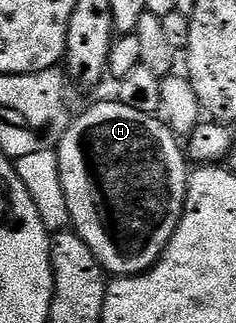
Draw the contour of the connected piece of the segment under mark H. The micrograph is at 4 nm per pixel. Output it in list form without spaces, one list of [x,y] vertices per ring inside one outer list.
[[[110,100],[95,103],[78,118],[76,115],[57,143],[59,180],[63,184],[72,229],[91,248],[106,275],[128,276],[150,270],[161,259],[161,253],[181,222],[191,166],[182,143],[180,146],[177,142],[180,142],[178,135],[160,117],[135,112],[127,104]]]

